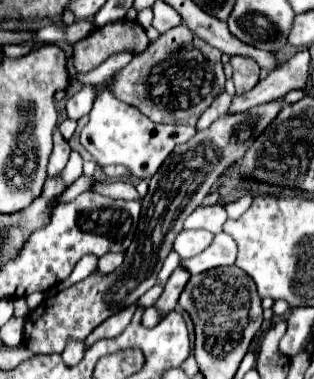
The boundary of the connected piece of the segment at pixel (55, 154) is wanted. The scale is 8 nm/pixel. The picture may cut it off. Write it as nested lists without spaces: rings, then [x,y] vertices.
[[[56,130],[54,132],[54,150],[52,150],[52,156],[50,156],[50,162],[48,162],[48,174],[50,176],[58,174],[66,166],[68,156],[70,156],[70,146],[62,138],[62,134]]]

